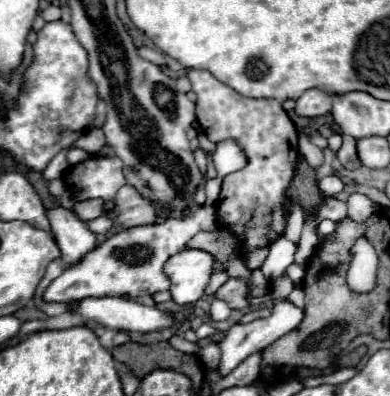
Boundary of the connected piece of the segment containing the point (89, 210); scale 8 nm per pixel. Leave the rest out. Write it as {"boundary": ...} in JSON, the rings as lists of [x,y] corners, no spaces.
{"boundary":[[[86,199],[86,201],[76,201],[74,205],[74,213],[84,221],[96,219],[100,215],[108,215],[108,211],[110,209],[104,207],[104,199]]]}

